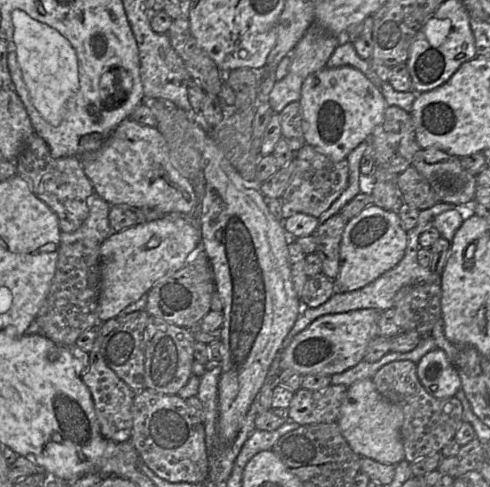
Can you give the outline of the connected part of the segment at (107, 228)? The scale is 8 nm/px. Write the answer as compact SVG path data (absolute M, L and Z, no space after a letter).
M93 193L88 198L88 217L75 232L61 232L60 245L83 240L96 240L97 243L103 243L113 232L108 218L110 206L108 202Z

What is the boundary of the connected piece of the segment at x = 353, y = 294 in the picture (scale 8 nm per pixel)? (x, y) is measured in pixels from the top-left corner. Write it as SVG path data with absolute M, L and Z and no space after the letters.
M438 202L431 208L421 210L416 226L407 232L408 243L407 243L407 247L406 247L403 258L395 267L383 273L380 277L378 277L373 282L354 291L336 291L324 304L316 308L304 307L300 315L298 316L297 320L295 321L292 329L290 330L290 332L287 334L286 338L284 339L279 352L274 358L268 370L265 382L270 382L273 377L278 377L279 373L281 372L280 361L282 358L283 351L287 348L287 346L291 343L293 338L298 333L303 331L306 327L308 327L314 320L316 320L320 316L323 316L326 314L343 313L343 312L348 312L351 310L366 309L366 308L374 308L381 312L381 311L394 307L396 295L402 288L406 286L412 286L412 285L416 285L420 283L440 283L441 284L441 275L438 275L432 272L430 268L422 267L418 263L417 253L420 249L419 236L423 231L432 227L433 220L435 219L437 215L439 215L440 213L444 211L452 210L454 208L456 208L456 206L451 203Z

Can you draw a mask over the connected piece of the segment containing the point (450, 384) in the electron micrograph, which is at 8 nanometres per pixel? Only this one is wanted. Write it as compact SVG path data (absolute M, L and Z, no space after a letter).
M435 348L417 363L417 376L425 390L436 398L454 397L461 388L461 378L446 353Z

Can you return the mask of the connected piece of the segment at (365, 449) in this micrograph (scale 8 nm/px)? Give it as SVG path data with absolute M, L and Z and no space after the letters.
M363 379L348 387L341 405L338 426L354 453L383 464L397 465L405 459L401 436L404 414L400 406L391 403L376 389L372 379Z

